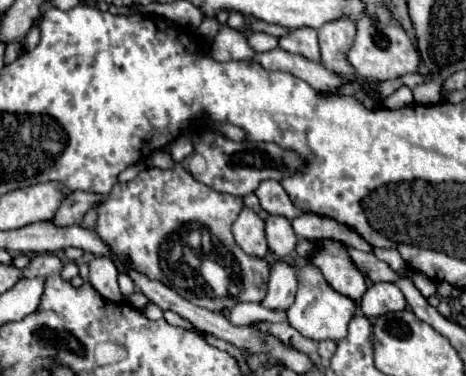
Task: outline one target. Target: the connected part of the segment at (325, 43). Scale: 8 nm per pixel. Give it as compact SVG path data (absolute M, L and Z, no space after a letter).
M346 16L334 22L326 22L318 28L322 60L334 72L354 72L348 60L344 60L344 52L348 52L354 34L356 34L356 24Z

